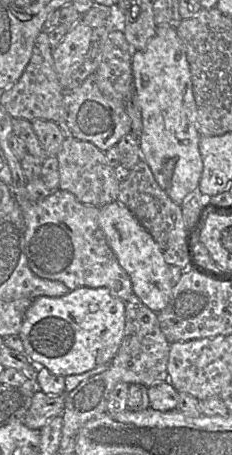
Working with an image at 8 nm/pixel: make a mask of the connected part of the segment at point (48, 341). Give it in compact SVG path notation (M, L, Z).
M79 287L60 297L39 296L25 312L18 336L26 356L63 377L81 374L105 363L111 363L124 336L126 301L113 296L108 288Z

